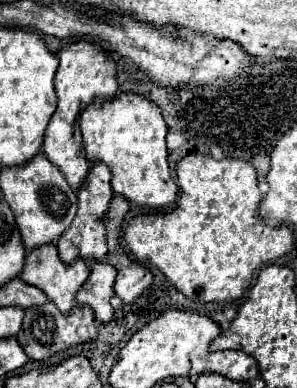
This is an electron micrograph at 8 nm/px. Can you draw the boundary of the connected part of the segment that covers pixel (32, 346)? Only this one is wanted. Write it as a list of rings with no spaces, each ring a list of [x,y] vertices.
[[[44,303],[40,307],[30,307],[24,313],[24,323],[20,333],[16,335],[18,343],[26,351],[26,355],[34,361],[44,361],[46,357],[52,357],[60,351],[66,351],[70,347],[94,341],[98,335],[98,327],[94,321],[94,313],[90,307],[74,307],[70,315],[62,315],[54,303]]]

